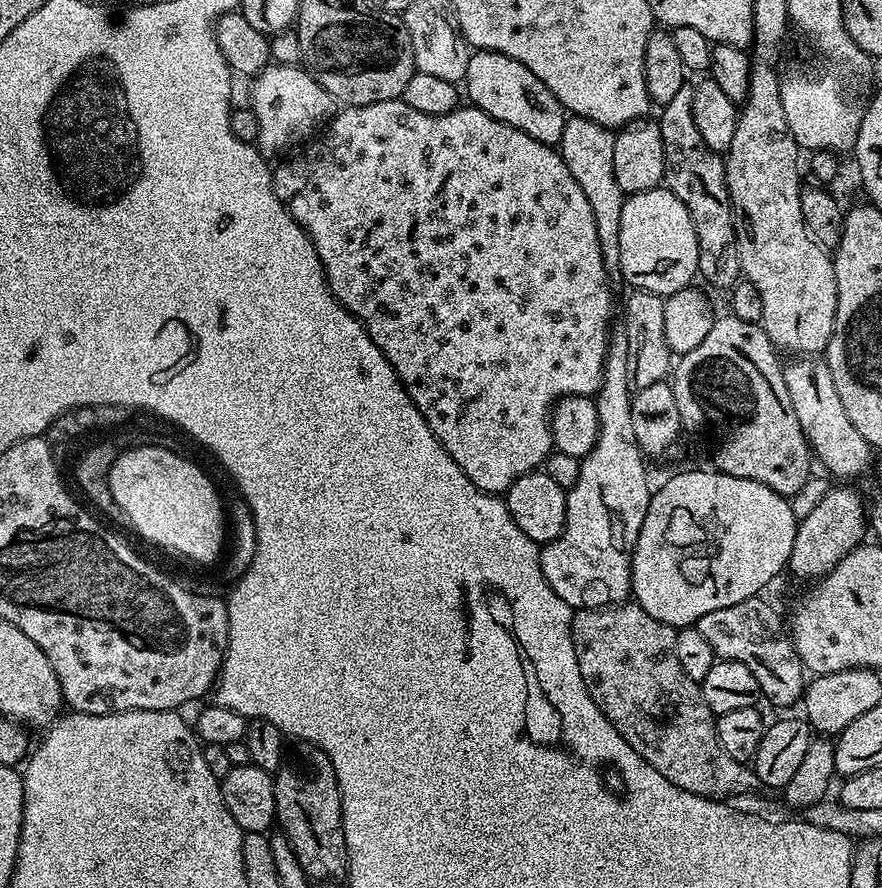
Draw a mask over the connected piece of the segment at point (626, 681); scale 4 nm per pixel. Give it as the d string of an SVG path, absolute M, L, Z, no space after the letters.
M635 602L614 604L607 608L581 608L572 613L572 641L574 654L578 658L578 670L582 670L582 682L586 682L586 690L590 698L610 718L610 722L634 746L634 750L662 778L666 778L674 786L682 790L690 790L690 794L698 794L702 798L735 801L735 796L744 796L755 788L761 787L760 779L748 764L738 762L722 750L716 733L716 716L706 706L700 693L697 681L691 680L678 666L678 654L674 654L674 642L677 629L666 622L658 622L658 618L650 618L646 610L642 610Z

